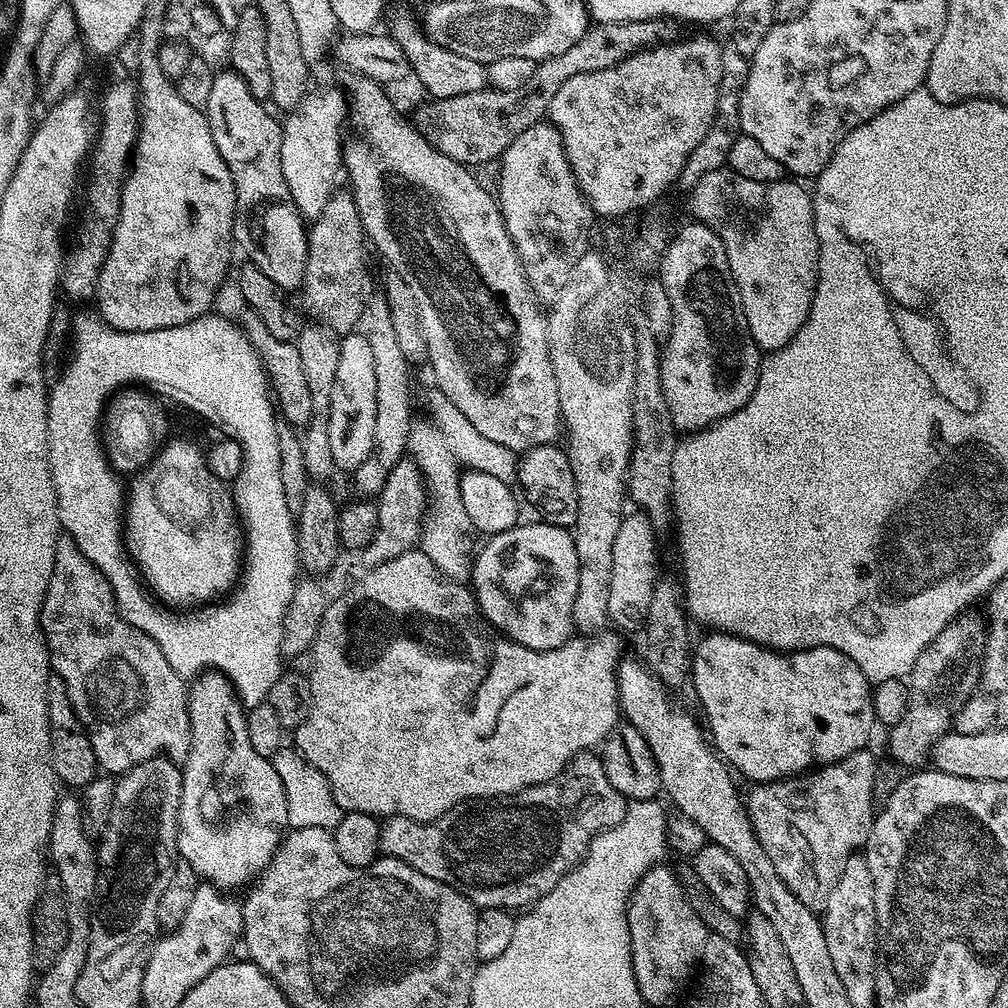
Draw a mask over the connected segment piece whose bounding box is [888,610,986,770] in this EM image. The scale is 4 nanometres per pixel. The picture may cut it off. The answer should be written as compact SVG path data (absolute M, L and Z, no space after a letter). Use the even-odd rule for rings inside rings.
M968 610L954 617L942 634L938 634L922 654L918 654L906 677L908 705L905 716L888 732L888 752L902 767L907 770L923 769L929 763L935 743L953 731L956 716L972 697L980 680L985 639L985 621Z

